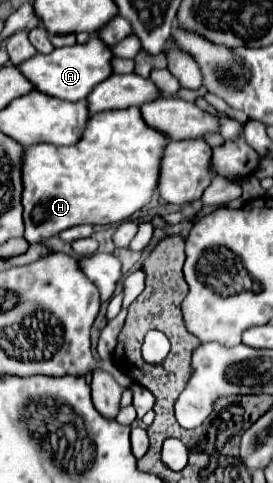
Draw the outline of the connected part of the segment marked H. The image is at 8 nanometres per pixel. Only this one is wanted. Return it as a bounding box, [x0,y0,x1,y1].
[22,106,168,244]

